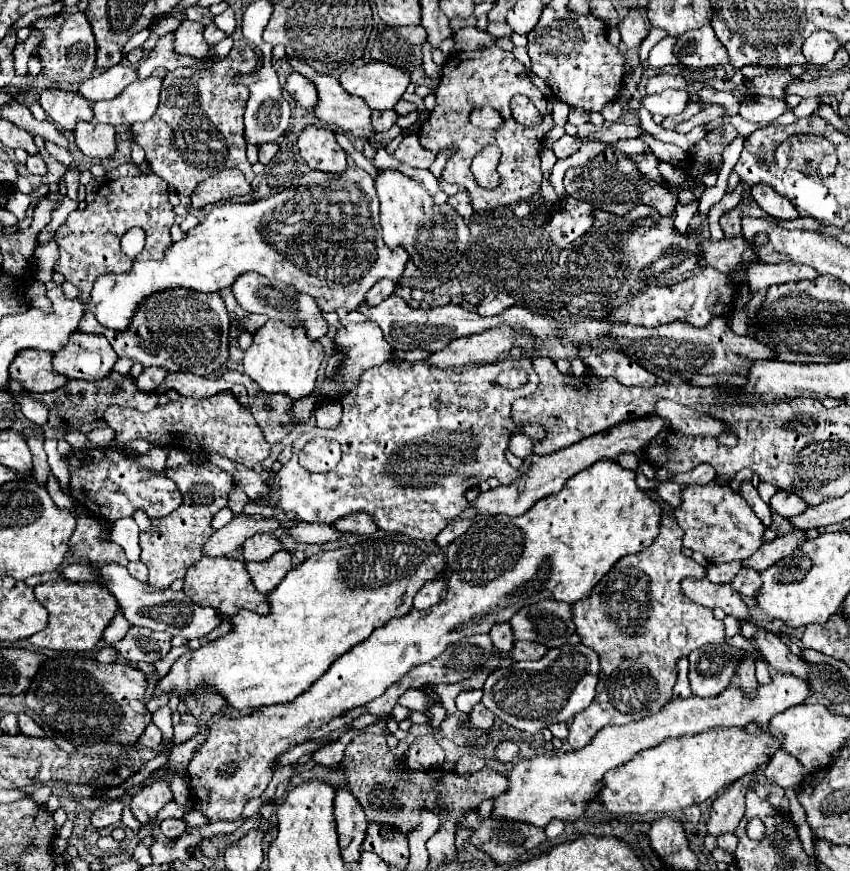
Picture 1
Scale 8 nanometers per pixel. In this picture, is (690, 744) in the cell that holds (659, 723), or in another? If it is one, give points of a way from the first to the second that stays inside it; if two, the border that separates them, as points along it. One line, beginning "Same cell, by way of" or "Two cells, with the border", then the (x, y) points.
Two cells, with the border (624, 765), (634, 760), (639, 753), (651, 749), (651, 747), (657, 747), (657, 745), (670, 738), (700, 733), (707, 729), (742, 727)

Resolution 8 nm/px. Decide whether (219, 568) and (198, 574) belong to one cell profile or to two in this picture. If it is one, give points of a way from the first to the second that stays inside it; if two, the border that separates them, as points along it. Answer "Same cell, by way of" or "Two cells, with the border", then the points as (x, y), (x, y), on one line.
Same cell, by way of (209, 572)

